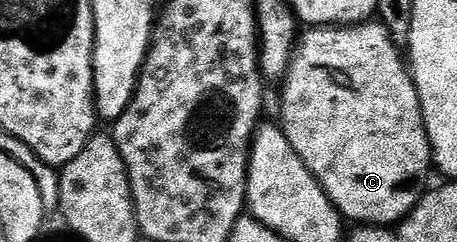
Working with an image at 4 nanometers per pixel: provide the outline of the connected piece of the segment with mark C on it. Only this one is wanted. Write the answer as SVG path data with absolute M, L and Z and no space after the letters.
M365 22L363 24L350 24L347 26L312 26L308 32L299 37L295 53L292 58L292 65L288 67L288 74L282 81L283 103L279 105L278 111L284 121L282 127L290 146L302 158L302 162L311 170L316 181L324 188L325 194L332 200L336 211L341 217L348 216L352 222L359 222L364 226L391 226L404 219L412 207L420 201L420 197L426 191L424 179L428 171L433 171L434 157L432 155L432 144L428 140L428 131L424 125L422 106L418 98L416 83L412 80L412 74L401 49L392 41L390 35L379 22Z

